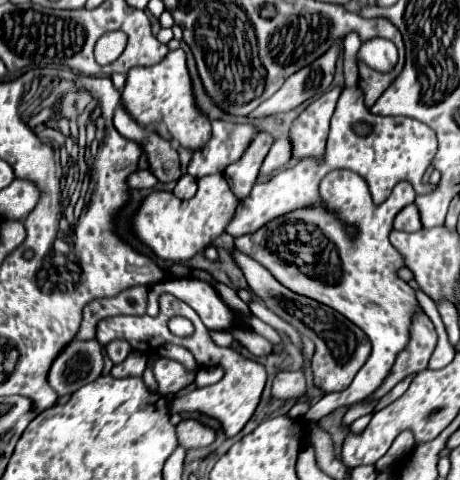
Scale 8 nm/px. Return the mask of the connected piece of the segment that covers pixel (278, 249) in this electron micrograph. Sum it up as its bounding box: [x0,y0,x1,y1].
[234,169,422,423]

